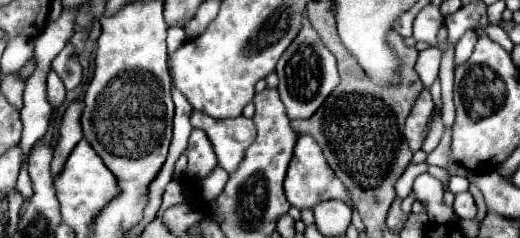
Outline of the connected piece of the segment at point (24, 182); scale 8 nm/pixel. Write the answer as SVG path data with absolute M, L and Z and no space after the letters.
M26 161L22 163L20 177L18 177L18 181L16 181L16 189L18 189L24 197L30 197L30 195L32 195L32 185L30 185L30 177L28 177L28 169L26 169Z

